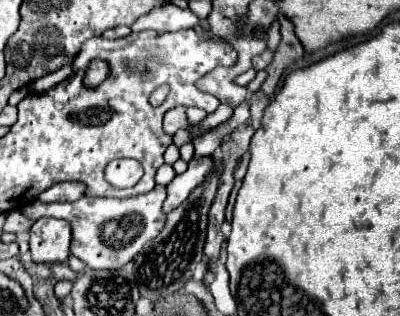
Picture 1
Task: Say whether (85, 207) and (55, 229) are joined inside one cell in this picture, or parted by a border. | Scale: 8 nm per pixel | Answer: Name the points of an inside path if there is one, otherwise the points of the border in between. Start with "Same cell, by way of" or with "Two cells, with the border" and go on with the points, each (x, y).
Two cells, with the border (33, 223), (41, 217), (57, 217), (57, 219), (67, 220), (71, 226), (71, 254)

